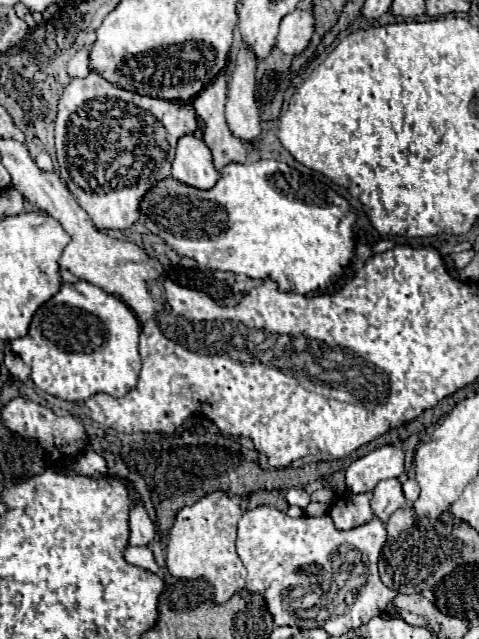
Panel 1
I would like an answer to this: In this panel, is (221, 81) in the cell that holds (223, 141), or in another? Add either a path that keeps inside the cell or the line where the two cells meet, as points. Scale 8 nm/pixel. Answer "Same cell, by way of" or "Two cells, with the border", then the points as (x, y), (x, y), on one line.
Same cell, by way of (221, 127)

